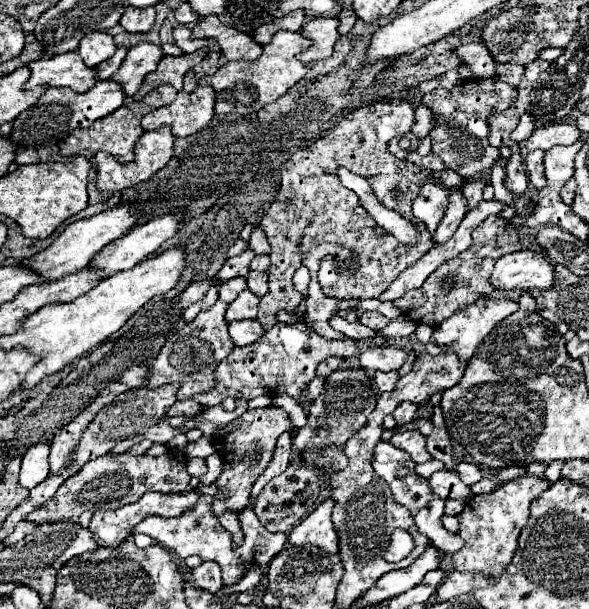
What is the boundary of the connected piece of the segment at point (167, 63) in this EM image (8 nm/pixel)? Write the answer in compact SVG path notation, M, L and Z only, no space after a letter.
M201 47L201 49L193 51L193 53L183 53L183 55L179 55L179 57L165 55L165 57L159 61L157 69L155 69L153 73L149 73L149 75L143 79L143 85L141 85L141 89L133 95L133 99L145 97L151 89L155 89L155 87L159 87L159 85L163 85L163 83L169 83L169 85L173 85L175 89L181 89L185 73L187 73L191 67L195 67L195 65L207 55L207 51L209 51L207 47Z

